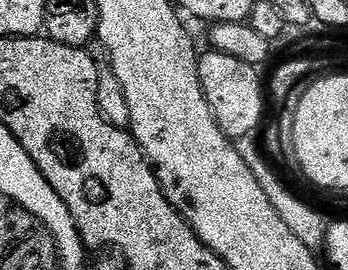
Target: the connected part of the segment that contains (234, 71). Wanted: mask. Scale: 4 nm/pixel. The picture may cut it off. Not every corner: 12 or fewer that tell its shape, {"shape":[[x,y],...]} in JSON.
{"shape":[[205,51],[200,81],[218,126],[235,142],[264,116],[260,72]]}

